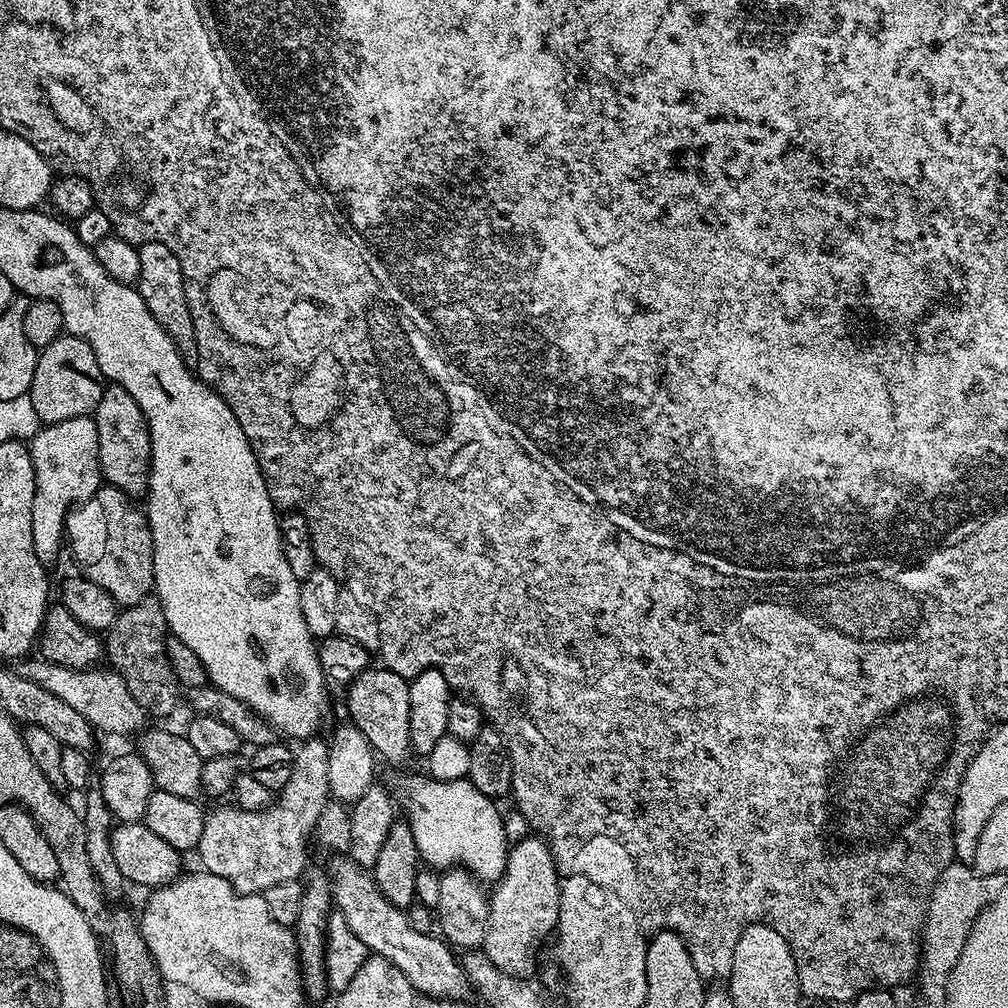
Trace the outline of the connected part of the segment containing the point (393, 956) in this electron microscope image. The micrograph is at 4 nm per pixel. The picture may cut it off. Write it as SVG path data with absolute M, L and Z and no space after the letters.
M344 854L337 855L333 860L336 861L330 871L330 883L335 907L346 918L346 924L354 930L354 934L362 938L369 953L394 962L420 996L463 1001L464 995L470 992L470 985L457 953L439 935L421 934L419 930L414 930L408 921L407 911L394 906L384 897L369 869L360 868Z

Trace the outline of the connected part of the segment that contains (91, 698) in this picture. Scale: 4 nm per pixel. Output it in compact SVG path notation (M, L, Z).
M43 658L32 659L25 659L19 665L20 675L30 678L30 682L38 682L42 690L50 690L50 694L58 694L62 702L68 703L73 710L78 710L78 714L82 714L82 718L86 718L86 722L90 722L93 728L101 733L109 732L112 736L128 736L131 732L139 733L145 727L144 708L138 706L138 702L134 702L134 694L130 694L126 682L122 682L117 672L111 670L103 672L103 667L100 666L67 668L61 664L52 664Z

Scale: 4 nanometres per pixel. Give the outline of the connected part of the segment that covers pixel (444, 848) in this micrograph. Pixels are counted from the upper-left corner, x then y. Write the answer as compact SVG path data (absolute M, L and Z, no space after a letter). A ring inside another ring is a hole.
M427 774L406 777L404 796L404 808L408 811L406 822L414 834L420 859L432 867L429 869L465 868L481 882L500 879L510 844L507 834L500 832L504 820L493 801L474 790L470 783L434 782Z

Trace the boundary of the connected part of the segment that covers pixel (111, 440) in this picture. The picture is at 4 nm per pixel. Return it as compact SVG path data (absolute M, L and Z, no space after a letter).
M115 386L105 387L102 398L98 402L94 419L98 426L98 458L100 459L101 477L111 487L122 490L126 495L140 498L148 491L148 470L152 466L152 443L148 433L148 423L134 398L126 394L126 390Z

